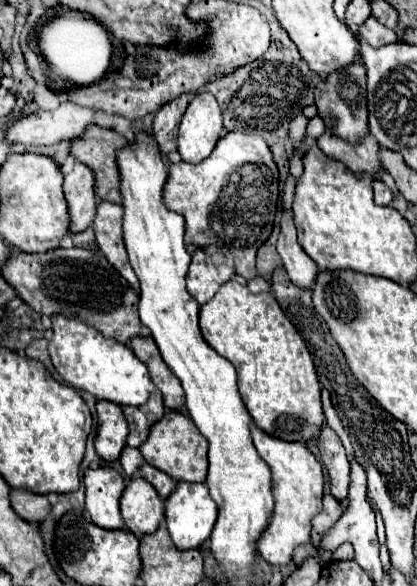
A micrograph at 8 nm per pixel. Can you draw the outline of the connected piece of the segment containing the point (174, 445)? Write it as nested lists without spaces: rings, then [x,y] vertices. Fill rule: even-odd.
[[[167,410],[165,416],[151,426],[149,438],[139,446],[145,462],[163,470],[177,482],[205,482],[207,476],[207,440],[201,436],[193,420],[181,412]]]

